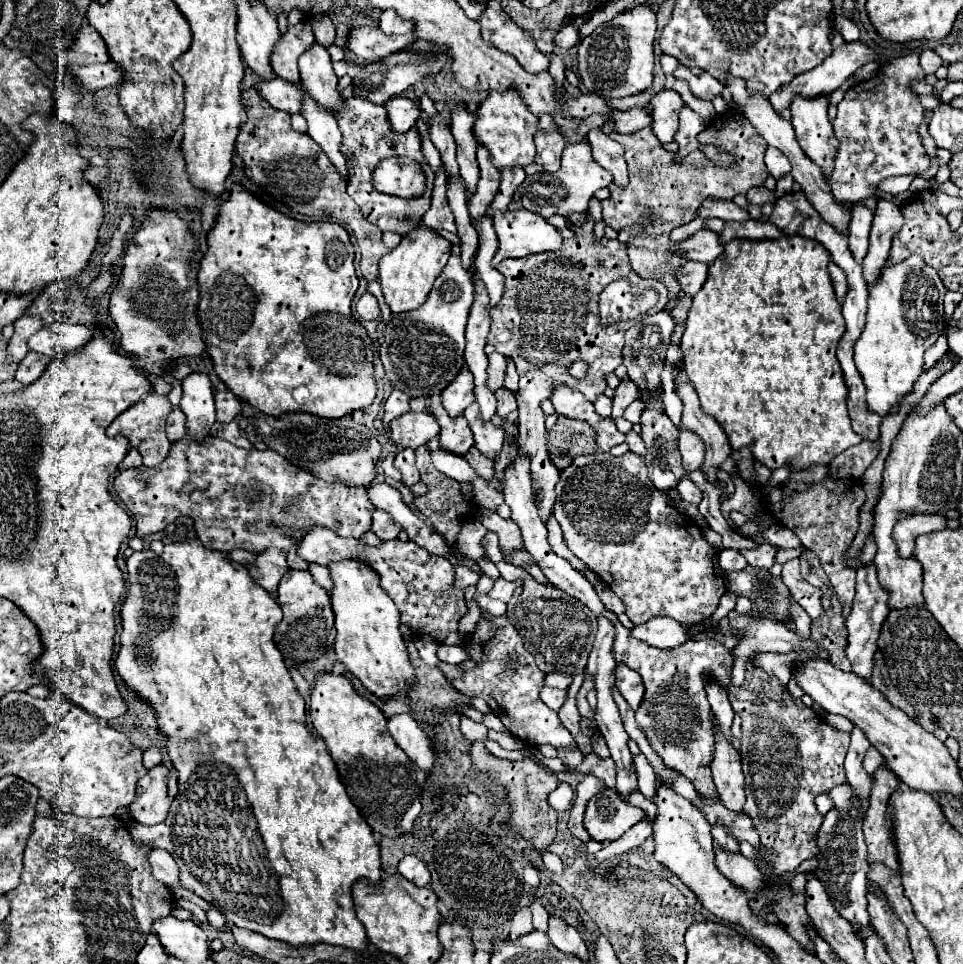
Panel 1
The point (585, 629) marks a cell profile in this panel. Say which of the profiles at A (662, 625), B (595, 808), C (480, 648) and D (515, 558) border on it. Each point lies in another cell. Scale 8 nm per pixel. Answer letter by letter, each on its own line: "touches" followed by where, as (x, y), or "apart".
A: apart
B: apart
C: touches (523, 645)
D: touches (510, 562)

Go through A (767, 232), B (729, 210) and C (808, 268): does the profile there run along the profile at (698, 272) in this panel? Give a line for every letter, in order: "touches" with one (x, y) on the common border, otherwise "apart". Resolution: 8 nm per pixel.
A: apart
B: apart
C: touches (704, 282)

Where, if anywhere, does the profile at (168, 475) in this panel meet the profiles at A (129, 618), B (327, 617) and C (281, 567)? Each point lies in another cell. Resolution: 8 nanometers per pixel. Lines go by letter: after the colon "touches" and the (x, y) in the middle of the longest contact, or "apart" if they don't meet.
A: touches (208, 546)
B: touches (298, 568)
C: touches (277, 549)

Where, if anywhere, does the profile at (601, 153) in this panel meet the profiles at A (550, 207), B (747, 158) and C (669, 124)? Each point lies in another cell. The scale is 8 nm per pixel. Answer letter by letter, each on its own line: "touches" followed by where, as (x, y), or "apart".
A: touches (597, 162)
B: touches (623, 156)
C: apart

